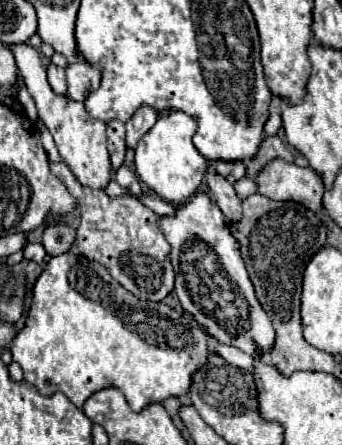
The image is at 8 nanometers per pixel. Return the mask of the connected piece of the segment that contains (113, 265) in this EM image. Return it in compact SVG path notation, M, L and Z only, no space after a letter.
M51 162L51 174L67 184L67 190L77 198L81 208L81 224L71 252L83 254L89 260L99 260L111 276L123 284L123 288L141 300L161 302L173 290L175 272L167 260L171 244L167 244L159 228L159 216L133 196L111 198L103 190L83 188L75 176L71 176L71 170L61 162Z

